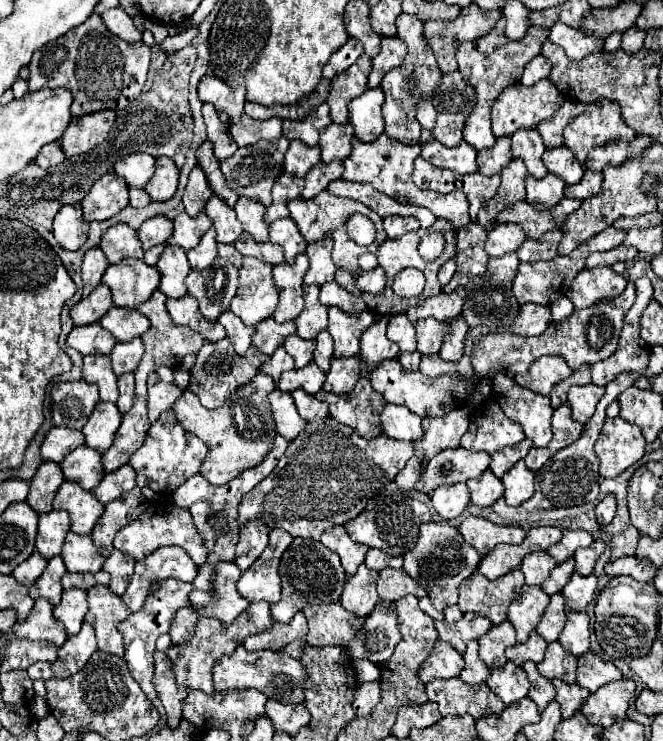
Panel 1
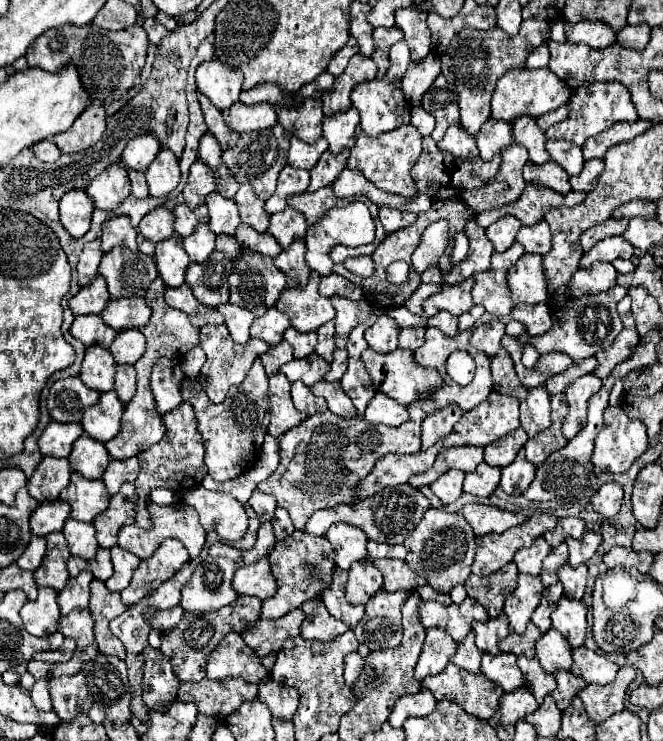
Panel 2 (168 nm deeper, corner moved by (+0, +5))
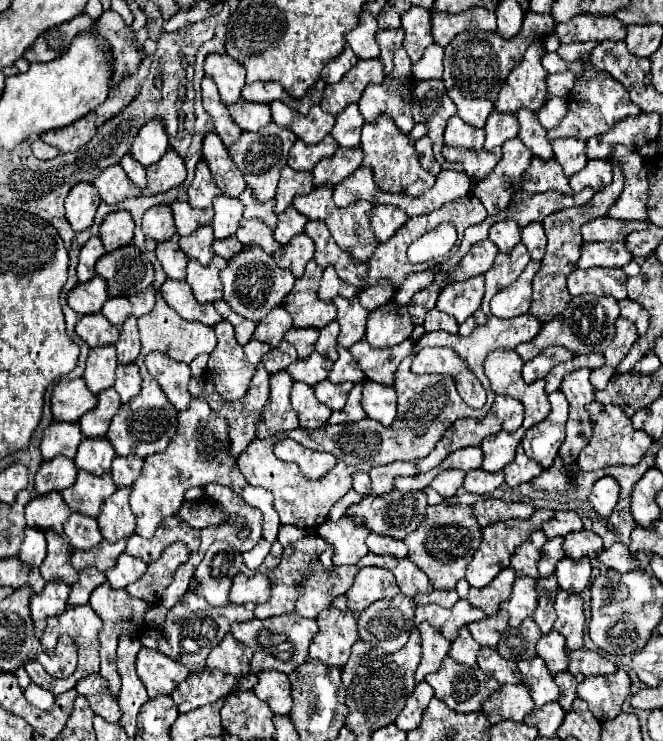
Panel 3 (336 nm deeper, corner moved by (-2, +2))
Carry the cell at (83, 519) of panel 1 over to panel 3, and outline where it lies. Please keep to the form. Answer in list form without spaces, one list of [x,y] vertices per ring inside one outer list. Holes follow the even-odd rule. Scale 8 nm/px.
[[[78,471],[78,479],[72,487],[68,487],[62,497],[70,505],[74,513],[82,513],[88,517],[98,517],[102,503],[116,491],[110,473],[92,475],[88,471]]]

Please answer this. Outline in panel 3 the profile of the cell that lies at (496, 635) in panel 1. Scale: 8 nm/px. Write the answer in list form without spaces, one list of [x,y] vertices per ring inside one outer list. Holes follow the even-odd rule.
[[[498,611],[494,617],[486,617],[484,621],[476,621],[468,625],[468,631],[482,647],[496,647],[502,631],[508,627],[508,613]]]

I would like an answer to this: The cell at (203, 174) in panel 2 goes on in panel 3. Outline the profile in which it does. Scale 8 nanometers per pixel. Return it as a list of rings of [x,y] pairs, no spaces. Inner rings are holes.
[[[198,161],[196,165],[196,173],[194,173],[194,181],[188,187],[188,203],[192,207],[212,207],[214,197],[218,197],[222,191],[218,189],[218,185],[212,179],[212,173],[208,169],[208,165],[204,161]]]

